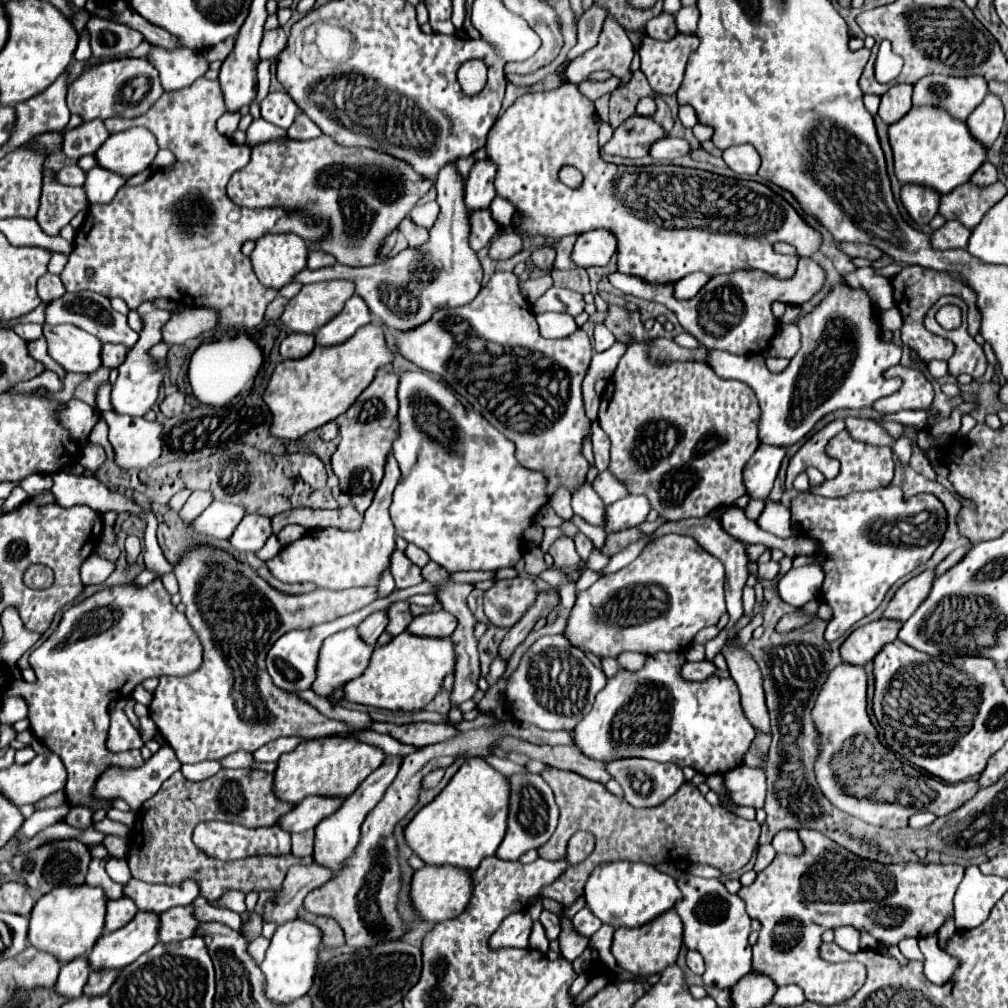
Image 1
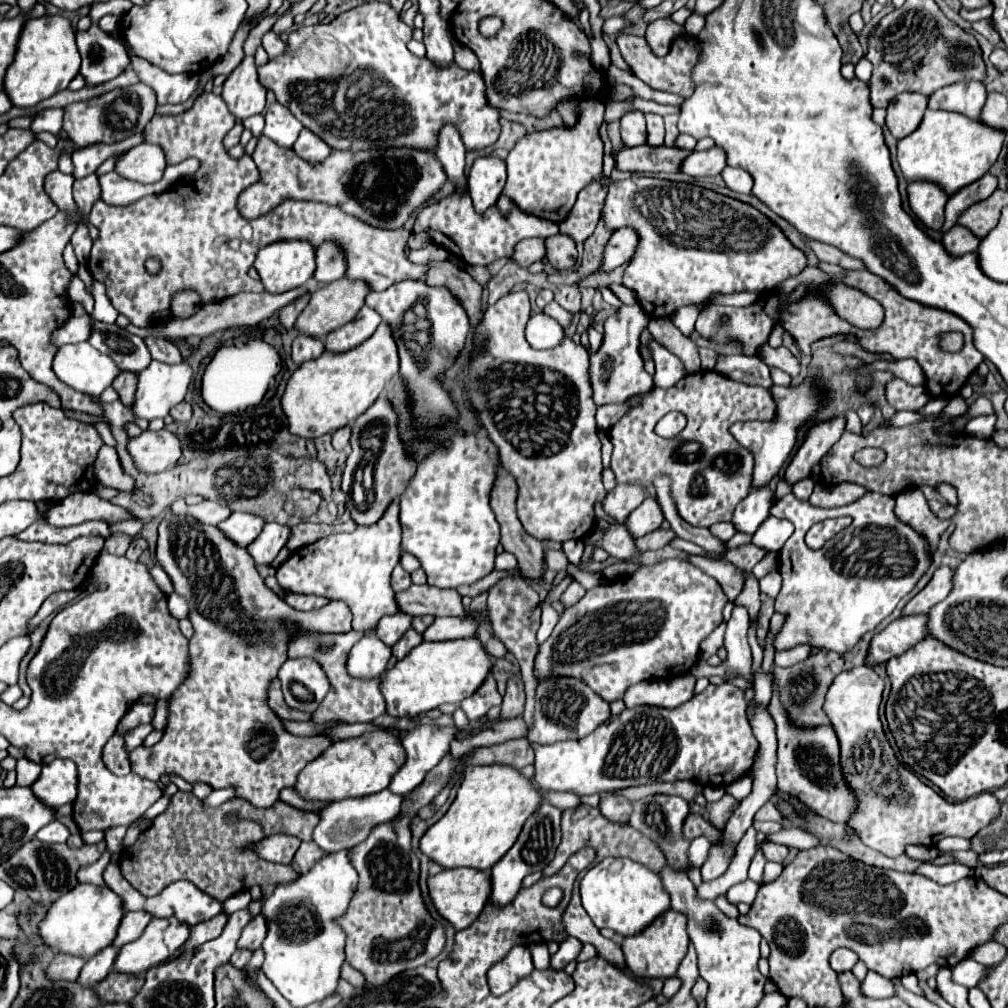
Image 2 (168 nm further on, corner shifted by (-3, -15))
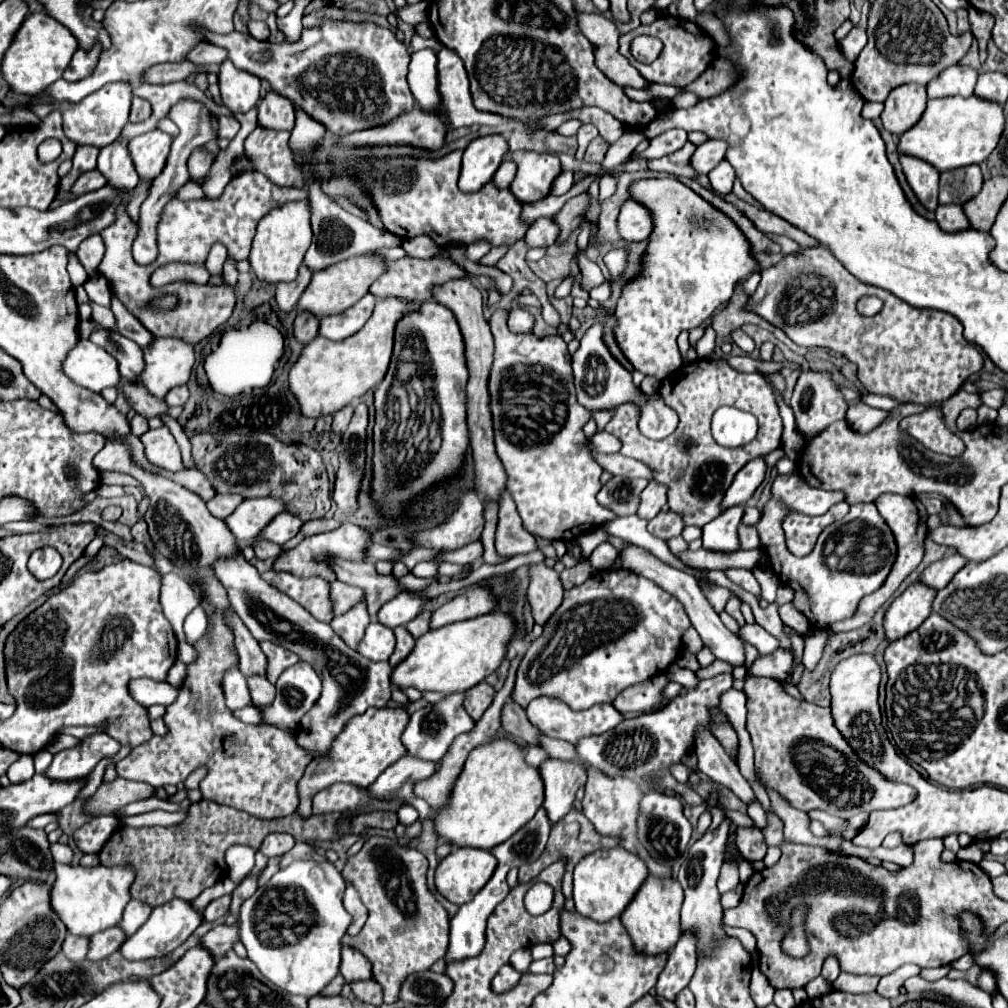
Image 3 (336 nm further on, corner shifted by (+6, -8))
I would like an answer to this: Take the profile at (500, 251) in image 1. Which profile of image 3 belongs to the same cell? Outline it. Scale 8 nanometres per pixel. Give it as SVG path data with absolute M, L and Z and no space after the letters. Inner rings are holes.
M553 217L537 219L527 229L527 235L525 235L529 247L549 247L557 241L557 237L559 237L559 229L557 229L557 223L553 221Z

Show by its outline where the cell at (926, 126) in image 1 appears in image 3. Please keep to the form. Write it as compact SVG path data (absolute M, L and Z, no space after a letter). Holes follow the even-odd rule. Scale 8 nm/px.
M943 97L929 99L919 123L905 131L899 141L899 153L919 157L939 171L949 171L973 163L983 163L997 147L1005 127L1003 105L971 97Z

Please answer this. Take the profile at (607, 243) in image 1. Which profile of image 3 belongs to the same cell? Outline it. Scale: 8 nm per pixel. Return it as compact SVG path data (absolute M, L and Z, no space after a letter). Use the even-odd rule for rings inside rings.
M627 201L619 213L619 233L627 243L647 241L653 231L653 221L649 217L649 209L645 205L637 205L637 201Z

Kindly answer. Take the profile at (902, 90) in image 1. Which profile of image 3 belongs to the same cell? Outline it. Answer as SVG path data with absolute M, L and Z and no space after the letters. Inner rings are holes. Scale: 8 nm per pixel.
M917 83L899 85L893 89L885 101L885 111L881 113L883 127L895 135L911 129L923 115L927 107L927 87Z

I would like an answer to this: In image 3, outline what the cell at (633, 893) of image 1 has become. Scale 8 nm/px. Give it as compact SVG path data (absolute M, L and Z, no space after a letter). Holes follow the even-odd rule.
M623 847L593 851L593 853L585 855L573 871L575 909L581 915L585 915L593 921L599 921L599 923L619 917L625 911L625 907L631 903L631 899L635 897L637 889L643 885L647 875L649 875L649 871L647 871L645 861Z

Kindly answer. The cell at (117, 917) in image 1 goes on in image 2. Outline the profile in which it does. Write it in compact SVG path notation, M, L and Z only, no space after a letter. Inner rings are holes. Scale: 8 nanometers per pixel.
M126 912L122 916L118 936L114 938L114 948L120 948L120 946L136 940L144 932L144 928L150 920L152 920L152 916L148 912Z

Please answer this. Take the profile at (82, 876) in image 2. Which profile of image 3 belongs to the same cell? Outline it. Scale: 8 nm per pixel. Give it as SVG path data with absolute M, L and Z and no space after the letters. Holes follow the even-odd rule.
M54 843L50 845L50 851L53 853L53 859L59 861L59 863L65 863L69 865L69 861L73 859L73 851L69 845L65 843Z

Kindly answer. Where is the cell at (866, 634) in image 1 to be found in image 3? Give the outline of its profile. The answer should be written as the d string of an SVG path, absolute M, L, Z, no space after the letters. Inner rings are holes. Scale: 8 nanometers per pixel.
M913 581L889 607L885 615L885 631L887 641L895 641L905 637L905 633L911 633L917 629L931 613L933 597L937 595L937 589L923 585L921 581Z

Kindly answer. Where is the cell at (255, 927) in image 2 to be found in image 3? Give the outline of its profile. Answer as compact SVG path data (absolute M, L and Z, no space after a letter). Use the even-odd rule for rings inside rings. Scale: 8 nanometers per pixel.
M217 925L213 927L209 933L203 935L201 939L201 947L209 949L211 957L219 959L223 957L223 953L227 953L233 945L233 941L239 937L239 927L233 925L233 927L227 927L227 925Z

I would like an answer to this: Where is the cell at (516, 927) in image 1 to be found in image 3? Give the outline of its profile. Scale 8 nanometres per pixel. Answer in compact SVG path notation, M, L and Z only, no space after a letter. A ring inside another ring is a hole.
M503 965L499 969L499 973L493 977L491 989L493 989L493 993L505 993L505 991L513 989L513 985L517 985L519 979L521 979L519 971L515 971L511 965Z

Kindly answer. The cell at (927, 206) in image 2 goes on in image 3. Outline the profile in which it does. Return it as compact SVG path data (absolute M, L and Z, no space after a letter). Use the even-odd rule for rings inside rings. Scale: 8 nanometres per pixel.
M899 157L903 173L919 197L919 201L929 209L935 211L937 207L937 189L939 189L939 173L933 165L925 165L925 161L913 161L913 157Z

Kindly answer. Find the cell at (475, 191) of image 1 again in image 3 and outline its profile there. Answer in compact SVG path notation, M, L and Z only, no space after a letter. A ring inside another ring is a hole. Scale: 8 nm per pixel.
M485 135L473 139L463 153L459 189L465 193L481 189L493 179L507 151L509 145L503 135Z

